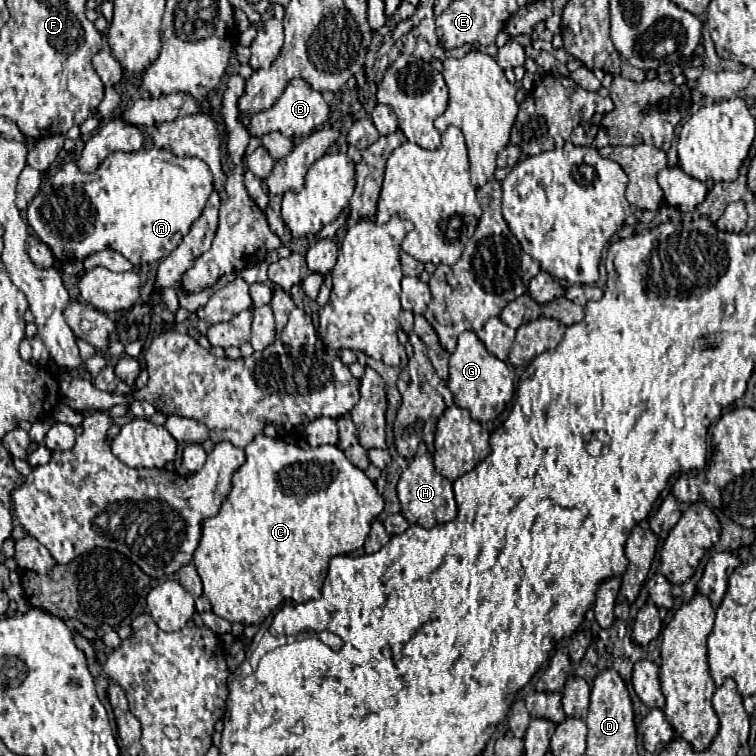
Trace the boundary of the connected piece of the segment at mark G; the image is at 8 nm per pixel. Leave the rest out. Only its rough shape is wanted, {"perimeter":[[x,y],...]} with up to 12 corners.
{"perimeter":[[463,331],[447,387],[475,421],[515,393],[515,371]]}

